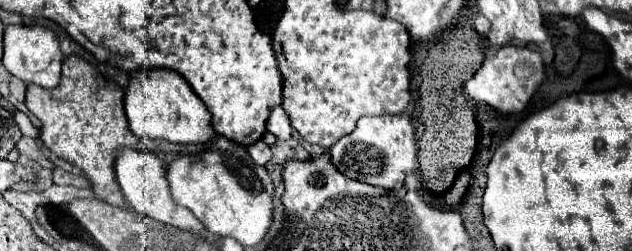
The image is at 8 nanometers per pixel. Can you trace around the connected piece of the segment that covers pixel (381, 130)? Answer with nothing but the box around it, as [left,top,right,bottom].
[329,115,417,189]

